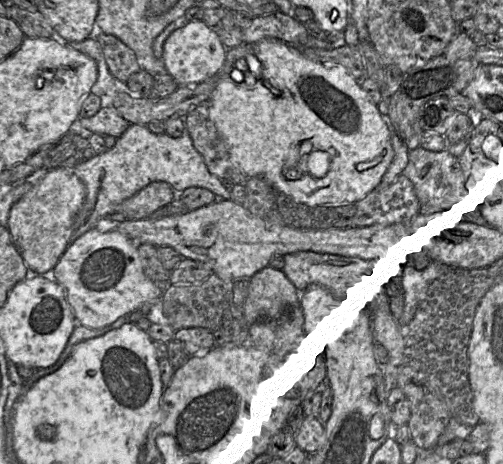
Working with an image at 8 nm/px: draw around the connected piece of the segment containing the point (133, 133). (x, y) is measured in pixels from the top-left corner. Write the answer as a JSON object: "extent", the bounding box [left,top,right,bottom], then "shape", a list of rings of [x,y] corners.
{"extent":[71,124,234,242],"shape":[[[130,124],[117,138],[114,147],[79,163],[73,172],[85,185],[86,198],[76,215],[71,242],[94,229],[103,218],[117,213],[118,205],[152,182],[166,182],[177,193],[190,187],[205,188],[214,193],[218,200],[234,201],[234,194],[208,170],[203,157],[193,146],[186,125],[181,137],[172,138],[167,133],[152,133],[147,125]]]}

